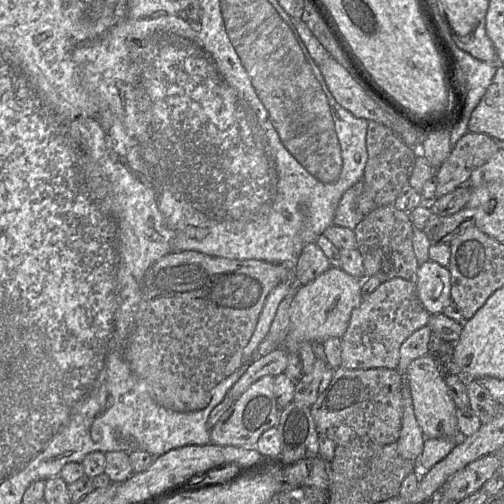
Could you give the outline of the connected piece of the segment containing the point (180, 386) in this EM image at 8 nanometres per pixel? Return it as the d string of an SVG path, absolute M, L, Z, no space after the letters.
M192 250L171 252L154 262L143 278L135 327L127 339L124 358L160 406L180 413L205 409L217 384L244 367L242 351L253 334L269 292L280 283L291 282L287 265L227 259Z

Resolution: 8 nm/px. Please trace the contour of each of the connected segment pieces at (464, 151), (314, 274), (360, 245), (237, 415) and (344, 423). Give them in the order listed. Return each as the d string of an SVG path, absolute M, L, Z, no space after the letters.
M468 131L436 170L435 199L467 184L472 172L485 164L499 149L493 137Z
M309 243L302 249L294 267L294 284L308 284L327 271L331 264L316 243Z
M394 205L375 207L355 227L357 249L363 258L365 276L375 276L381 282L401 277L416 285L419 267L413 249L413 224L408 212Z
M271 375L263 376L234 401L210 430L210 443L219 446L256 448L260 436L278 424L281 408L277 405L274 394L274 378Z
M335 369L333 378L311 406L311 415L318 433L329 437L336 445L367 437L379 445L395 443L402 428L403 374L396 369Z

